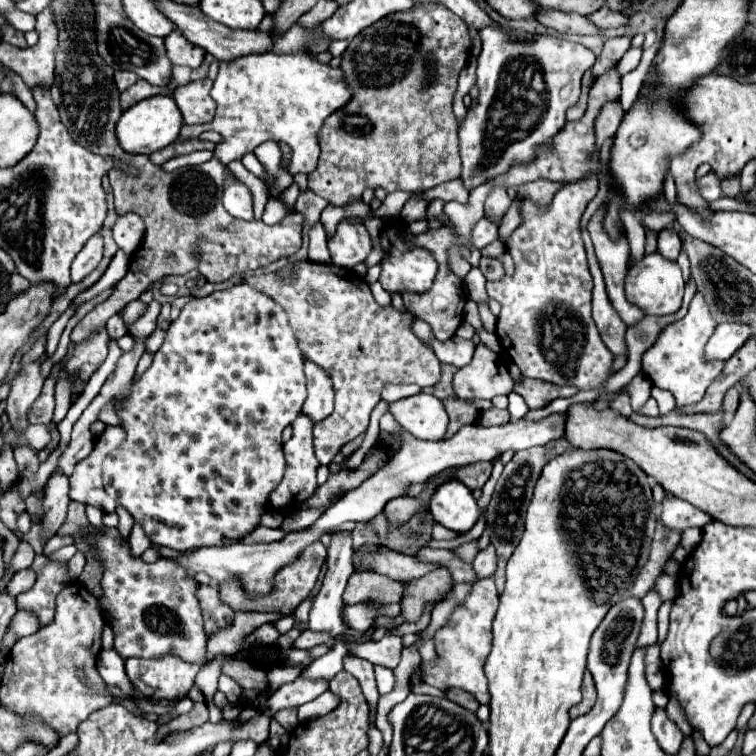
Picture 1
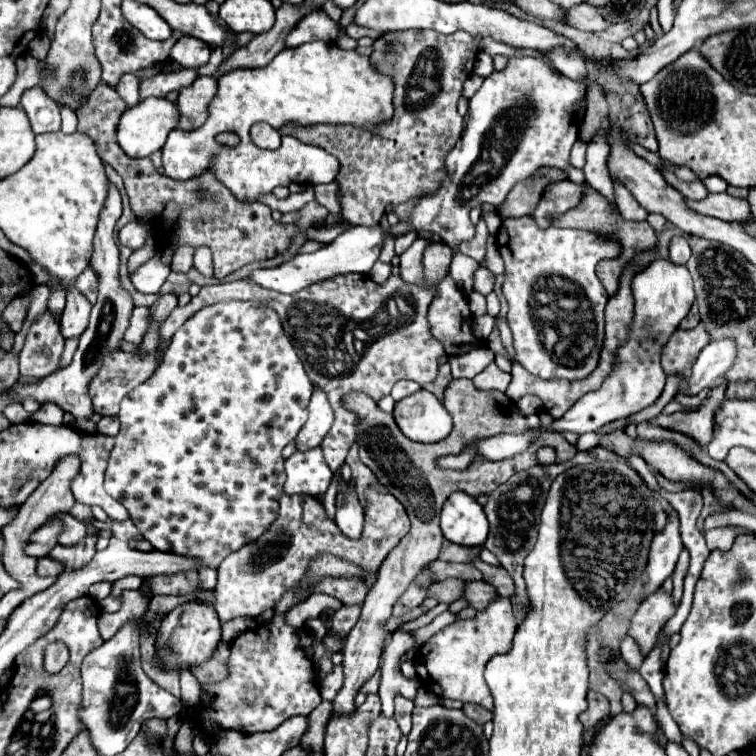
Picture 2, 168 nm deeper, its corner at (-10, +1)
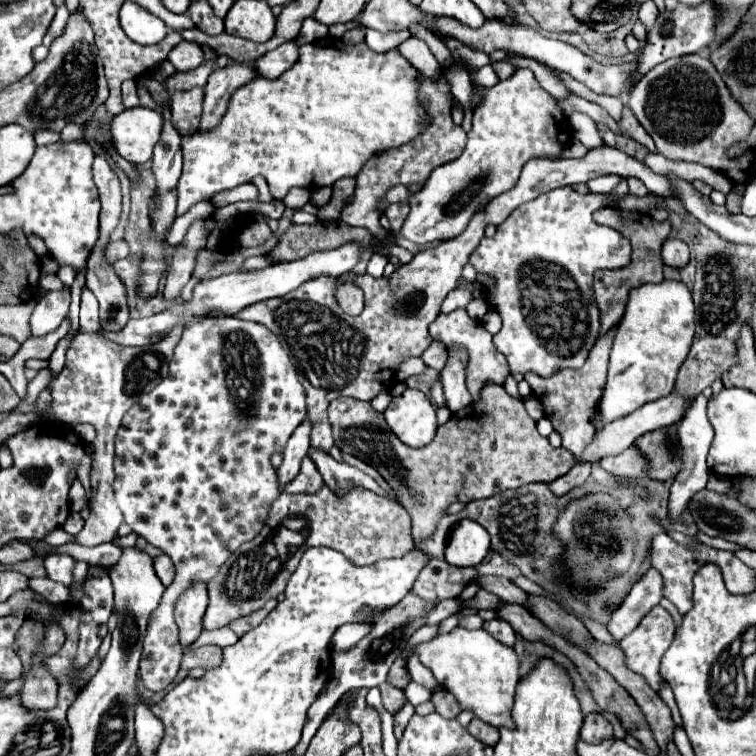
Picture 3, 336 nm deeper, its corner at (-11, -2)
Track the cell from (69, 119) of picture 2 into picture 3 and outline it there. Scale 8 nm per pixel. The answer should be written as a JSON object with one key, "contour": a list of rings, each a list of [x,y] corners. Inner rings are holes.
{"contour":[[[71,123],[71,125],[65,125],[63,131],[61,131],[61,139],[63,141],[75,141],[75,139],[83,139],[83,133],[81,133],[81,127]]]}

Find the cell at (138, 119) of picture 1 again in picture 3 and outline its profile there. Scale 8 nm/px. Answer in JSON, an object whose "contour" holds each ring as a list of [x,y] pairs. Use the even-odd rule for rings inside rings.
{"contour":[[[137,105],[115,115],[111,121],[113,147],[117,153],[139,165],[151,159],[153,147],[163,131],[163,115],[155,109]]]}

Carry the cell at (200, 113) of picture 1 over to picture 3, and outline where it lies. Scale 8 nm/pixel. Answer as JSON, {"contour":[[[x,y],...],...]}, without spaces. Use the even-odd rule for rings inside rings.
{"contour":[[[195,87],[191,91],[175,91],[171,95],[171,123],[181,135],[195,133],[195,129],[199,129],[203,97],[203,87]]]}

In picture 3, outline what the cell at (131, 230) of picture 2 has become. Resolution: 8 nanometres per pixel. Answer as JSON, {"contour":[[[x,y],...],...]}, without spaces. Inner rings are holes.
{"contour":[[[125,239],[115,241],[115,243],[109,243],[107,249],[105,249],[105,257],[107,257],[109,263],[113,263],[113,261],[117,261],[121,257],[127,257],[127,255],[129,255],[129,245],[127,245]]]}

